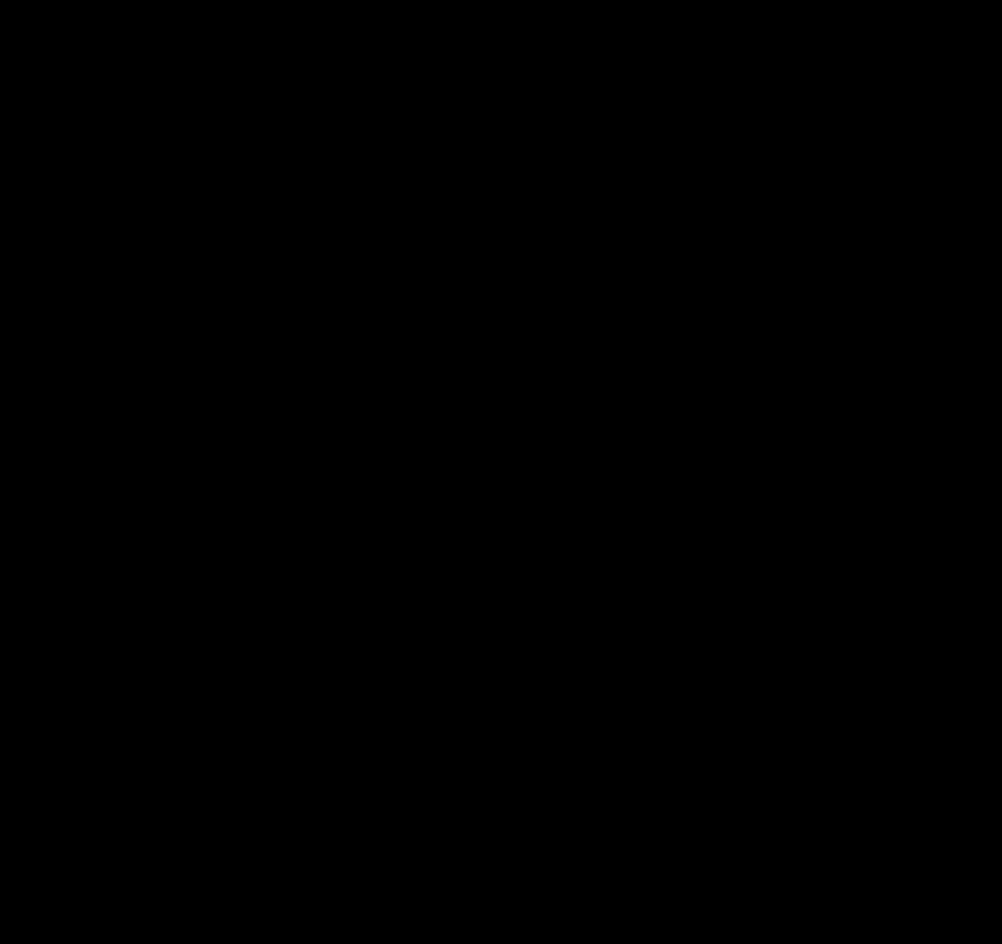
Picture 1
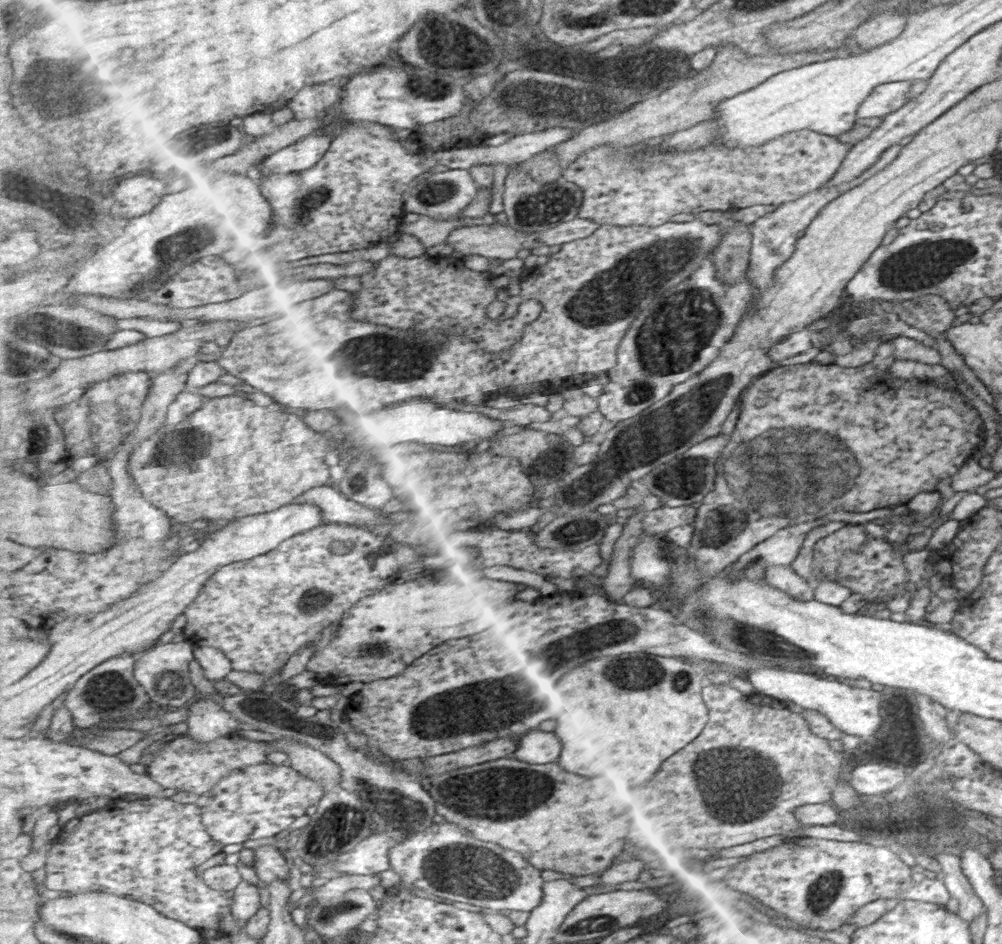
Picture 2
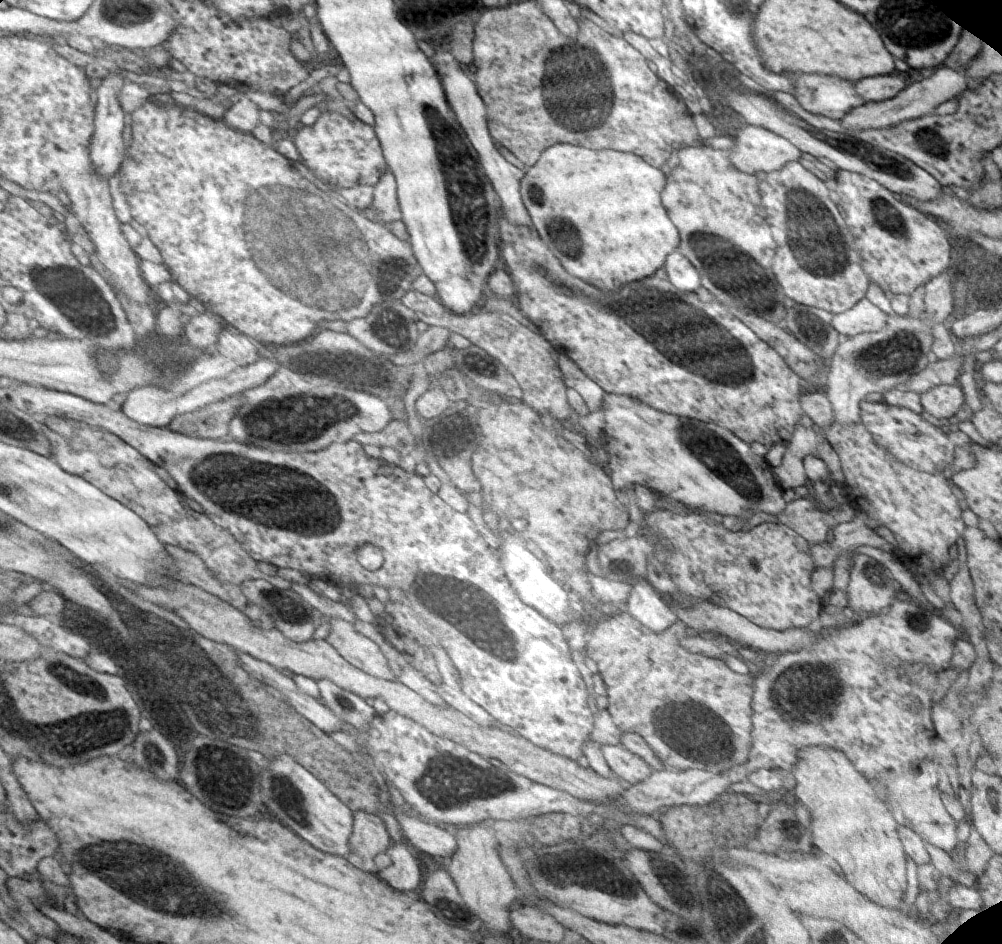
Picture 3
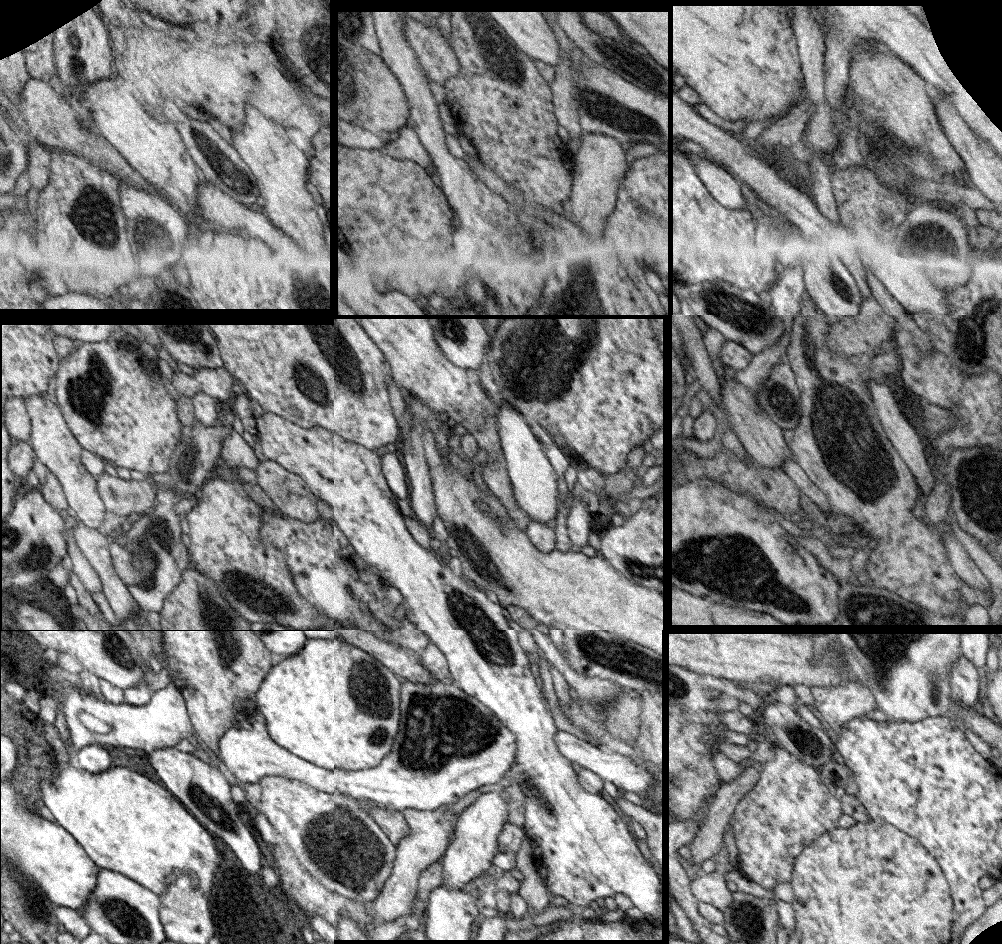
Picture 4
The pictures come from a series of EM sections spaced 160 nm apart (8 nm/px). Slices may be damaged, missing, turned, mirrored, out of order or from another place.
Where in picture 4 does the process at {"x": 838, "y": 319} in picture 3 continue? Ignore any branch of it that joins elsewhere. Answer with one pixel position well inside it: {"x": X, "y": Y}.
{"x": 52, "y": 442}

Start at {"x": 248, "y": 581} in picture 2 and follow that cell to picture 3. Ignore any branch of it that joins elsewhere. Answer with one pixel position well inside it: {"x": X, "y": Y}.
{"x": 763, "y": 572}

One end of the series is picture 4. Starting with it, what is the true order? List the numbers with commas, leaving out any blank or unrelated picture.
4, 2, 3

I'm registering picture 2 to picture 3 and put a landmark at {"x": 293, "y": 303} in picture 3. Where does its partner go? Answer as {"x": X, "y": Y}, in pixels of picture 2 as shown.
{"x": 761, "y": 423}

